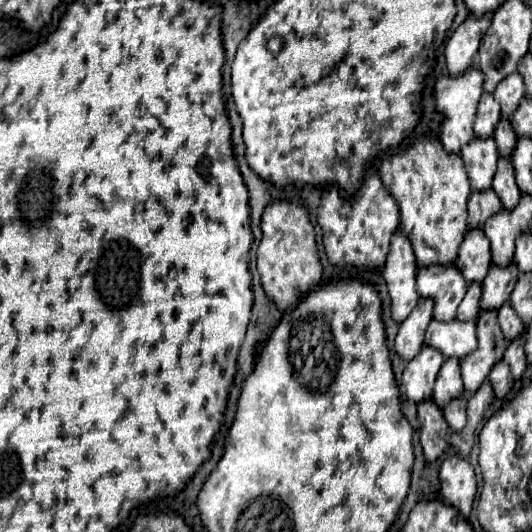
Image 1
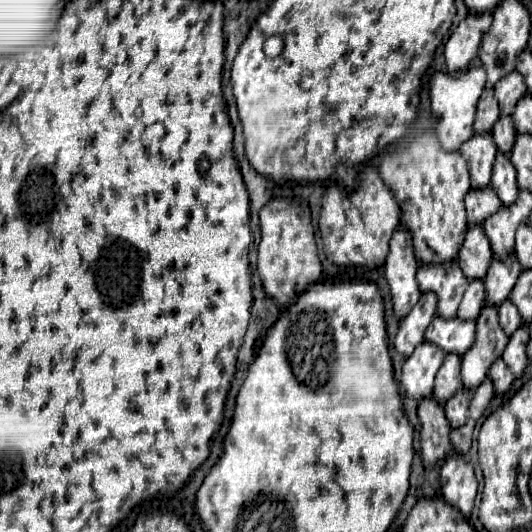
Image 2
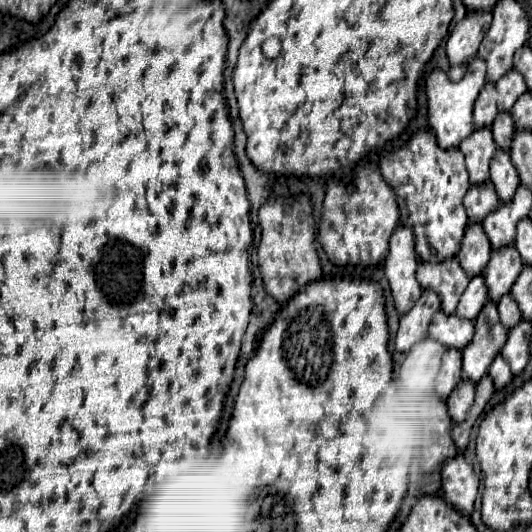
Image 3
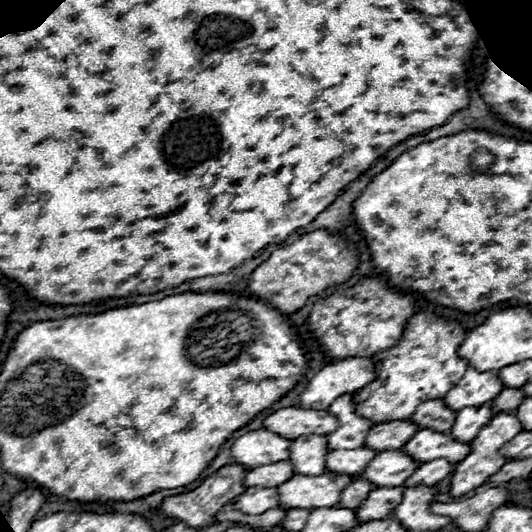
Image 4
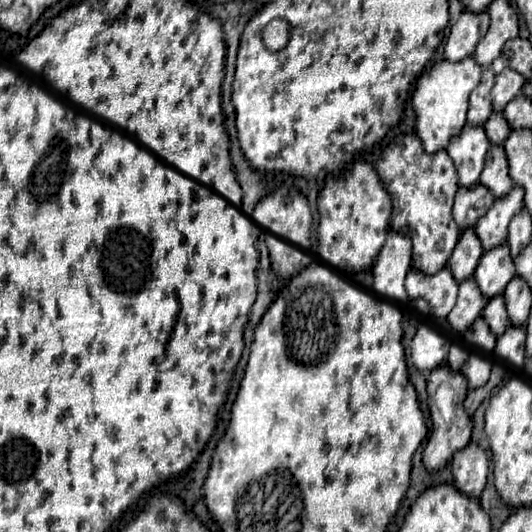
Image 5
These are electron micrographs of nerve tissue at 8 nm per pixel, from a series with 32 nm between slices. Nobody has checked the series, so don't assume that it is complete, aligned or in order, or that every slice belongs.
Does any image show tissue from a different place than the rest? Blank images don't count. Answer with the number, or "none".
none

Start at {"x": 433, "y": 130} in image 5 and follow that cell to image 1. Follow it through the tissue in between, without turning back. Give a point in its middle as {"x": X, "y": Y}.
{"x": 457, "y": 97}

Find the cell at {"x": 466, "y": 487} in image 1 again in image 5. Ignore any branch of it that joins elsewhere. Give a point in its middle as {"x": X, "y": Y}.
{"x": 471, "y": 465}

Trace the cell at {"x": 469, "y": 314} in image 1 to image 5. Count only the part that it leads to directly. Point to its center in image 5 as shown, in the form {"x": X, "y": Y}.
{"x": 470, "y": 304}

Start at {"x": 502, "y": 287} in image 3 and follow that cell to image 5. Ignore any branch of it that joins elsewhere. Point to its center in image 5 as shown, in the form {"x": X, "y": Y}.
{"x": 495, "y": 269}

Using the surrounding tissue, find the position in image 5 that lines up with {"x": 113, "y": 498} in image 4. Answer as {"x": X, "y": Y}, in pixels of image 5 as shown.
{"x": 397, "y": 504}

